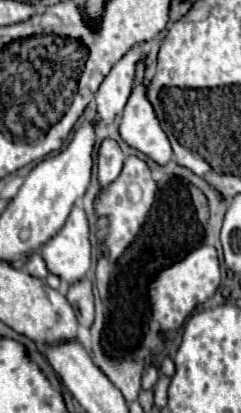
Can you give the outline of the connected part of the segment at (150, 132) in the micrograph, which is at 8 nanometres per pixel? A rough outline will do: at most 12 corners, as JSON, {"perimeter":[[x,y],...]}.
{"perimeter":[[137,65],[133,91],[119,133],[127,145],[159,165],[173,155],[171,143],[147,99]]}

